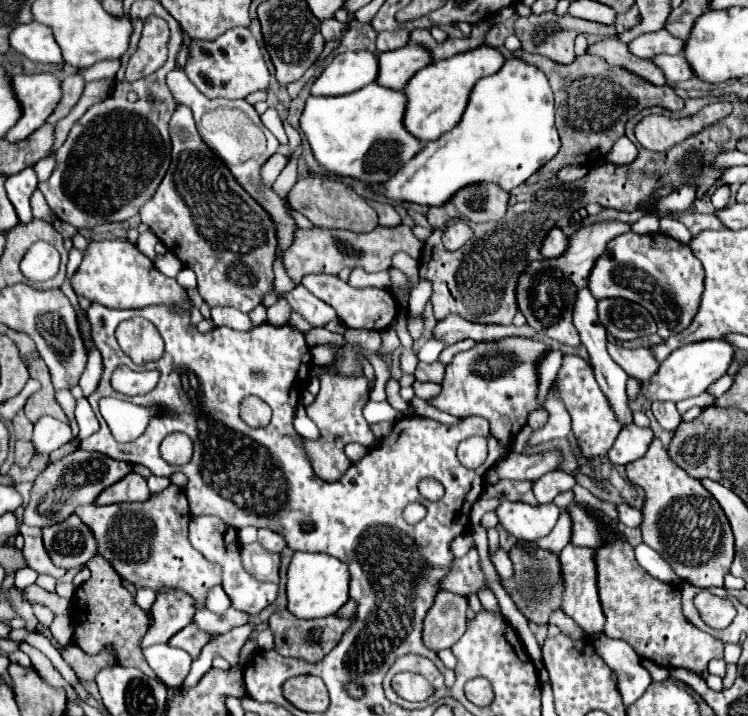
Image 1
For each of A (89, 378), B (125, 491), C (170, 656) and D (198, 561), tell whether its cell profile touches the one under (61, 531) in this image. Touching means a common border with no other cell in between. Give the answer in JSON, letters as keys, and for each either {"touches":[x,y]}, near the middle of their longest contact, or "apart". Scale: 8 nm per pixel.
{"A":"apart","B":"apart","C":"apart","D":{"touches":[91,530]}}

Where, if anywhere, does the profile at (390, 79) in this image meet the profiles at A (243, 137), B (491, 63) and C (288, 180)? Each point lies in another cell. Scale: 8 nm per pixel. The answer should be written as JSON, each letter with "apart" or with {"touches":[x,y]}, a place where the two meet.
{"A":"apart","B":{"touches":[415,73]},"C":"apart"}

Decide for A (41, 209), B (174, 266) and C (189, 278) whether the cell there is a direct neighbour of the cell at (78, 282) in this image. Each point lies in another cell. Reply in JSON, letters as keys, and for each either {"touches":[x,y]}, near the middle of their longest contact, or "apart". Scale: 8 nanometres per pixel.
{"A":"apart","B":{"touches":[161,271]},"C":{"touches":[180,285]}}

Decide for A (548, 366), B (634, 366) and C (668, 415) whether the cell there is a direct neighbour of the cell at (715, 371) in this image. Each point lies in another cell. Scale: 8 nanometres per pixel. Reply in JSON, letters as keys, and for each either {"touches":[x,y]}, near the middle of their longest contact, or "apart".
{"A":"apart","B":{"touches":[653,374]},"C":{"touches":[664,400]}}

